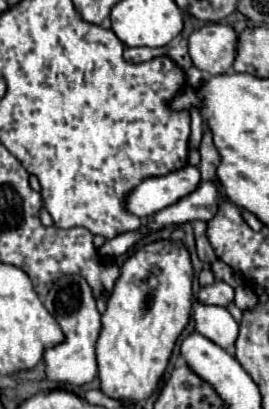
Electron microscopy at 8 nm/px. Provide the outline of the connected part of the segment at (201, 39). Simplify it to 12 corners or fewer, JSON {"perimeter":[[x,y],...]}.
{"perimeter":[[207,24],[189,36],[193,64],[213,76],[233,68],[237,32]]}

